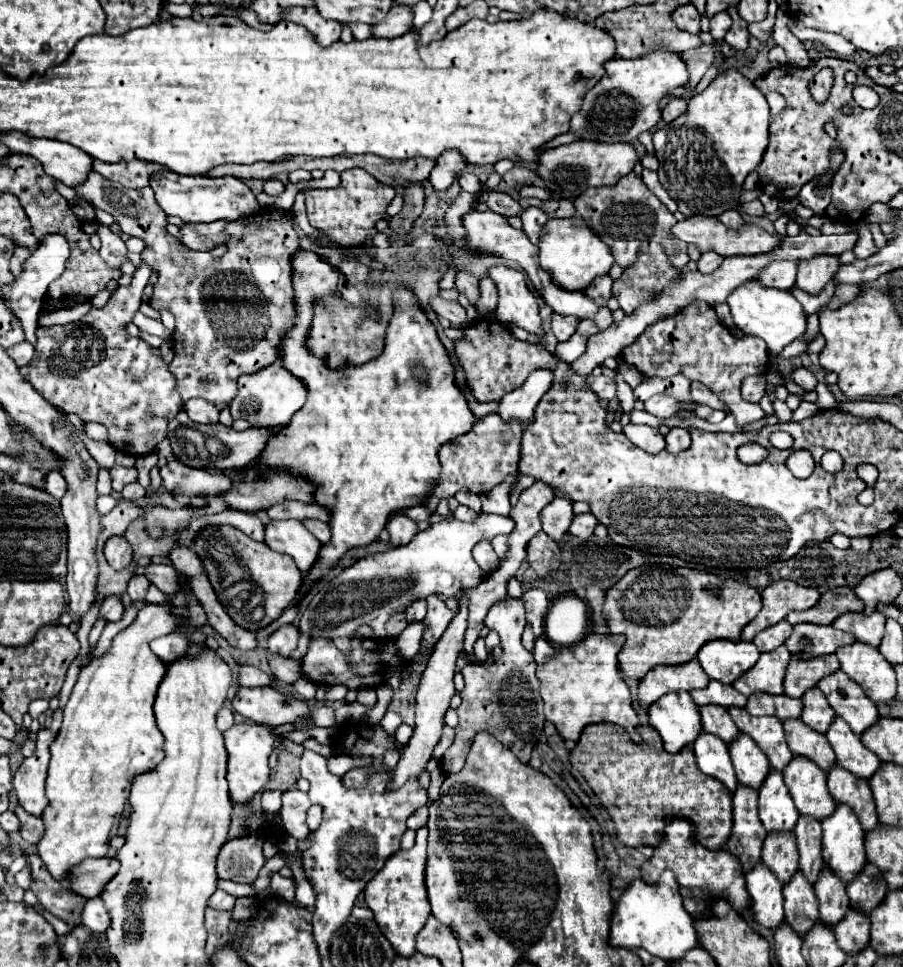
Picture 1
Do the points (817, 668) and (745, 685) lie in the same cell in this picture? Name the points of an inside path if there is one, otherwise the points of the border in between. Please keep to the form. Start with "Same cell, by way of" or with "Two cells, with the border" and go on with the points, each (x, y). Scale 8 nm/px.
Two cells, with the border (784, 694), (784, 680), (786, 677), (787, 667), (789, 666), (790, 658), (793, 657)

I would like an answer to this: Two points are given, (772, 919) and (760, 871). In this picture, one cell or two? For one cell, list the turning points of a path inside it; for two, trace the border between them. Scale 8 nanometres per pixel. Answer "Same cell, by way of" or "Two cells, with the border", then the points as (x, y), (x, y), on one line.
Same cell, by way of (760, 896)

